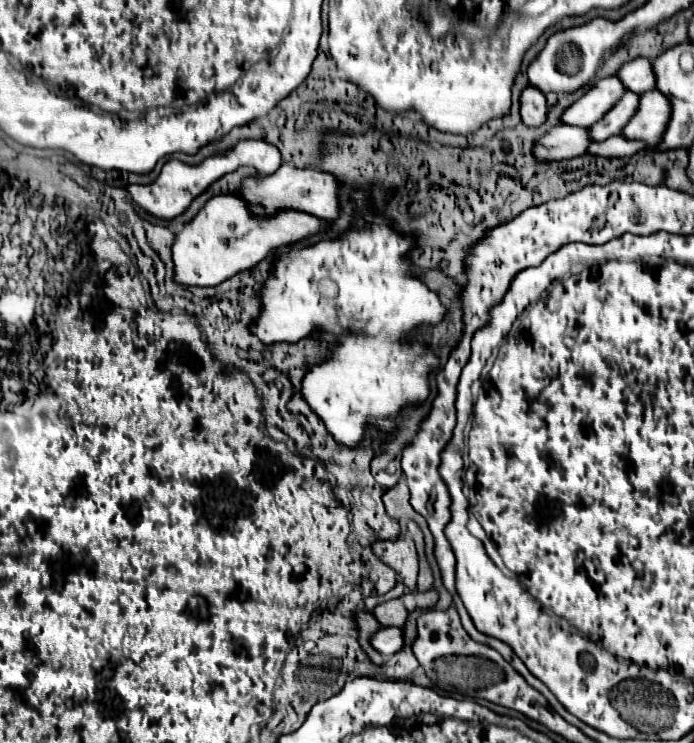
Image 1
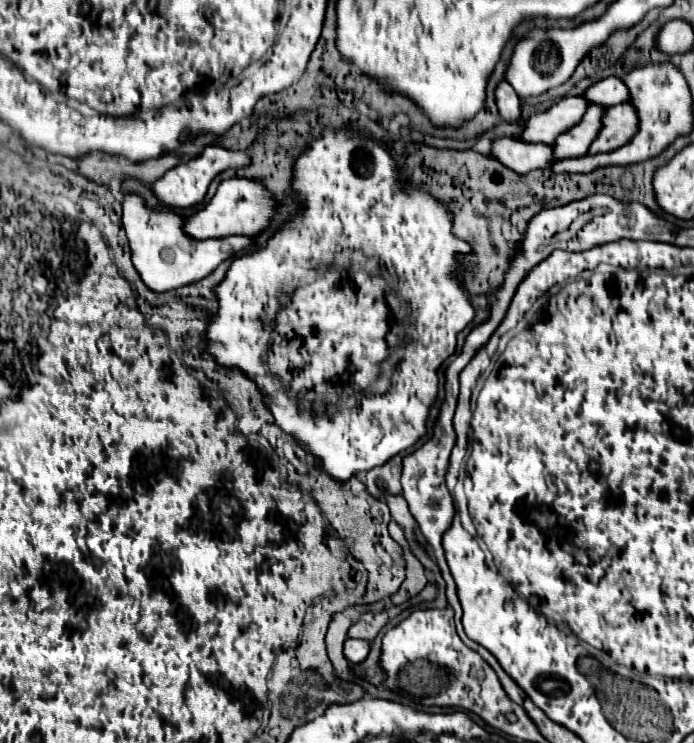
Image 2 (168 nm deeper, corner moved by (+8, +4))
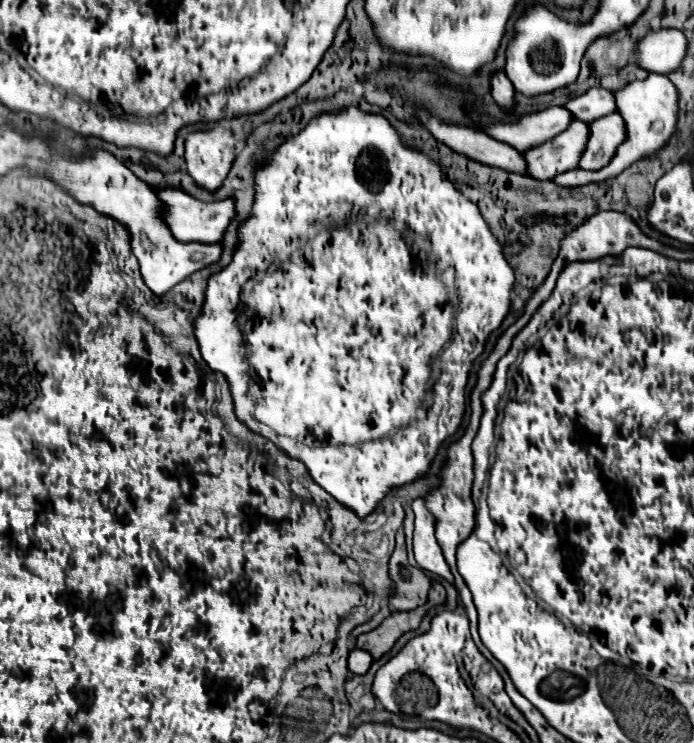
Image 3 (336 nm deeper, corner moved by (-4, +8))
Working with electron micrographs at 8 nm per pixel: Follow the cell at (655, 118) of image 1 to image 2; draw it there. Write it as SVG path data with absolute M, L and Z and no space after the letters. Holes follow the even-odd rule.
M620 103L616 107L610 107L604 111L602 129L598 131L596 139L588 147L588 155L614 151L628 143L638 127L638 115L636 109L630 103Z

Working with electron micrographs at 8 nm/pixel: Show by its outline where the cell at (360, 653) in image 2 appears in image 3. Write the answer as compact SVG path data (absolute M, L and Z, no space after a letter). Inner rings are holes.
M356 647L356 649L350 651L348 669L350 669L352 673L358 673L358 675L366 673L368 667L370 667L370 663L372 663L372 655L370 655L368 651L360 651L360 647Z

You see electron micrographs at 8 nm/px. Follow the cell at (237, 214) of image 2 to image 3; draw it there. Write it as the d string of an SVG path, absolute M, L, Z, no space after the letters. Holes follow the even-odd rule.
M160 189L160 197L166 205L168 225L172 227L172 233L176 233L176 239L180 241L200 241L200 243L218 243L224 239L224 233L232 219L236 217L236 199L228 197L224 201L212 201L202 203L190 195L186 195L180 189Z

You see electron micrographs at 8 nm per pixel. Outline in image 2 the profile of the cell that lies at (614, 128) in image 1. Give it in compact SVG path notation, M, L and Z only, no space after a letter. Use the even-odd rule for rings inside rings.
M592 105L582 115L580 123L576 123L568 131L560 133L554 141L554 145L556 145L556 159L554 161L586 155L588 145L592 143L592 139L596 139L596 133L602 127L602 113L604 113L602 107Z

